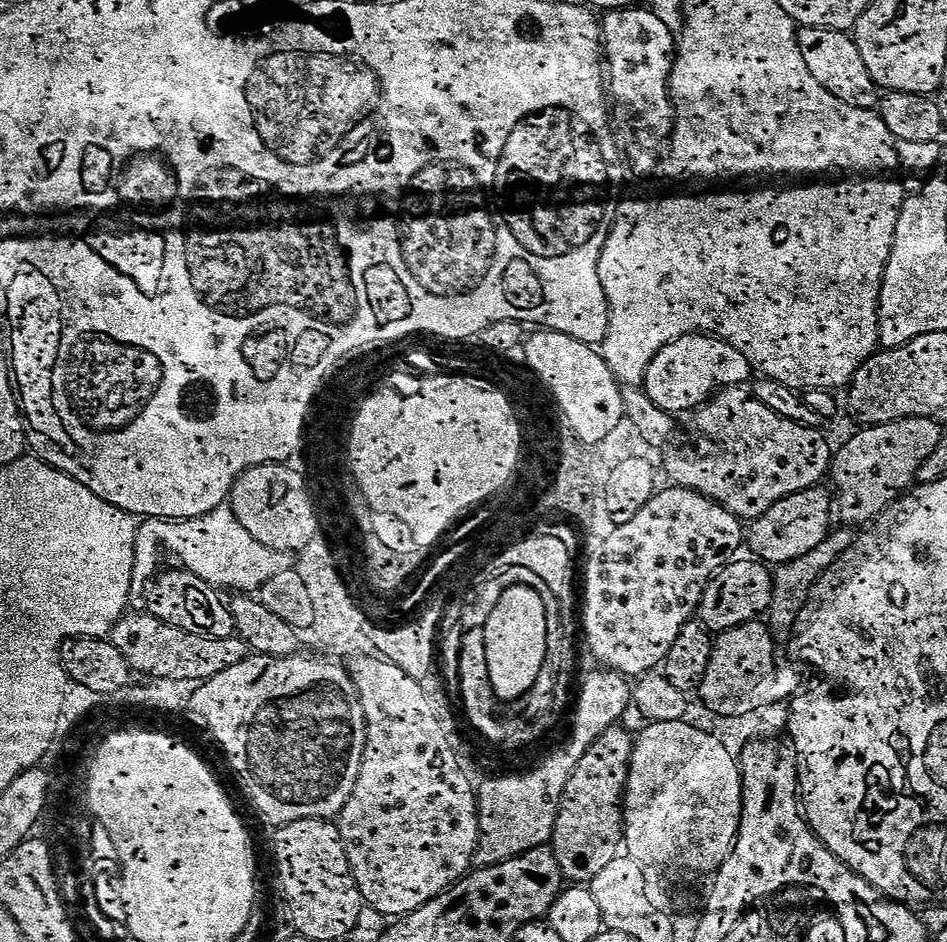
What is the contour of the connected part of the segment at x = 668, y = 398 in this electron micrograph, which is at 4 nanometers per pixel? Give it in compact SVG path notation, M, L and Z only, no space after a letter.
M693 334L658 350L646 370L642 387L650 402L663 412L692 414L703 408L718 390L747 385L753 376L752 364L734 346L712 334Z

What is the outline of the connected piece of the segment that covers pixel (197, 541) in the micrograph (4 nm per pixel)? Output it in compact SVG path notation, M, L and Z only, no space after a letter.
M221 506L199 516L193 520L167 520L145 519L139 525L136 533L136 560L152 564L156 560L156 551L160 544L172 556L180 559L179 567L187 572L192 572L211 586L219 586L221 589L233 588L236 594L252 594L262 587L274 574L285 571L285 553L276 552L273 548L262 546L238 522L238 518L231 507Z

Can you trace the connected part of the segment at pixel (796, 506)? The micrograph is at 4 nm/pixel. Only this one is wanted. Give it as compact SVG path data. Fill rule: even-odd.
M824 486L807 488L798 494L790 494L782 498L766 514L751 521L746 528L746 548L749 548L755 559L769 565L779 566L794 558L802 558L802 554L810 554L814 546L818 546L828 537L834 520L834 496Z

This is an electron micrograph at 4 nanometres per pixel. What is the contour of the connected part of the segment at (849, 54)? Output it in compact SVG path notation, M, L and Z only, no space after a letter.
M800 28L797 44L801 48L809 72L842 103L852 107L875 109L878 104L878 89L862 62L855 39L848 32L836 32L833 28Z

